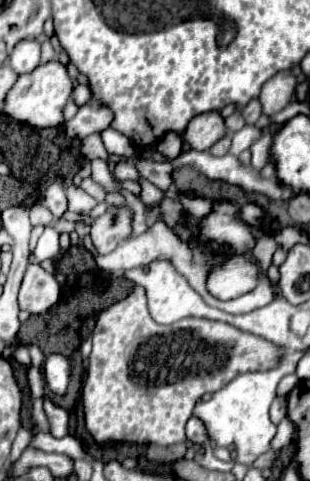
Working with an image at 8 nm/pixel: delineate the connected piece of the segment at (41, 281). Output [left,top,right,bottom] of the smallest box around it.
[18,227,60,313]

